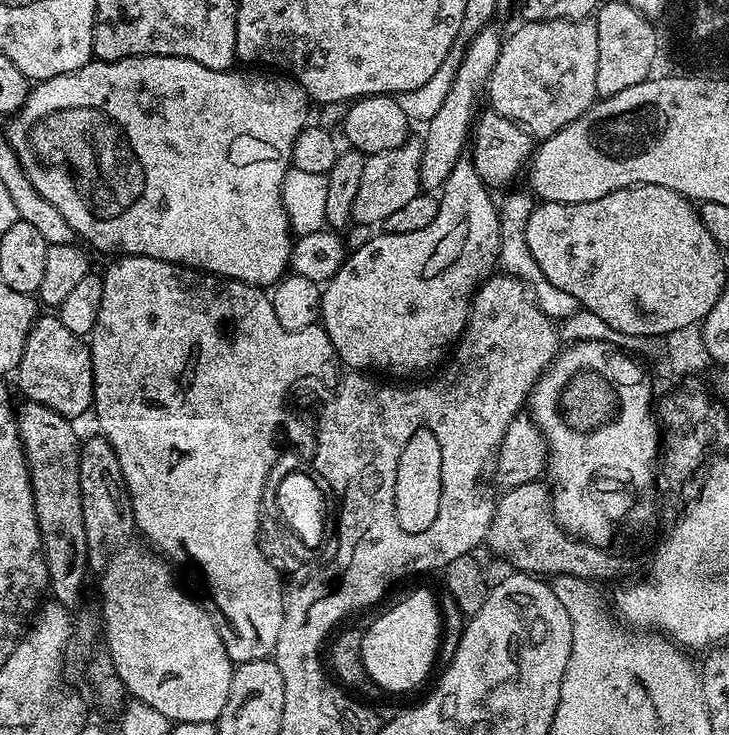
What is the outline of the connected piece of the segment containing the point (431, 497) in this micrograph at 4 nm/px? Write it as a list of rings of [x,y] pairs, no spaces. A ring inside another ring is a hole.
[[[428,427],[418,429],[403,447],[394,484],[395,517],[405,532],[418,534],[434,524],[441,505],[442,470],[442,454],[435,434]]]

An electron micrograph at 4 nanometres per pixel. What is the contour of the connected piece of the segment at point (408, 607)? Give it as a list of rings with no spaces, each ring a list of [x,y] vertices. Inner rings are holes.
[[[416,588],[363,629],[362,662],[369,681],[388,692],[408,692],[428,676],[436,664],[442,621],[437,593]]]

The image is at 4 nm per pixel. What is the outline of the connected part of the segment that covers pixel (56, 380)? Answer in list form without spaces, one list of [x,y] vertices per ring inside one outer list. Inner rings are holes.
[[[41,315],[24,343],[20,366],[14,373],[20,379],[20,392],[24,400],[33,400],[58,414],[77,418],[93,407],[94,374],[92,349],[81,337],[70,334],[62,326],[59,315]]]

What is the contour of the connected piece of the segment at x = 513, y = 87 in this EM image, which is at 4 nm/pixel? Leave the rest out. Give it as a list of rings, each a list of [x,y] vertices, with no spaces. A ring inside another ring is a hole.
[[[591,19],[586,20],[530,20],[521,28],[503,37],[498,62],[486,82],[486,97],[491,111],[523,124],[533,137],[552,136],[570,122],[574,122],[587,108],[596,103],[598,78],[598,30]]]

